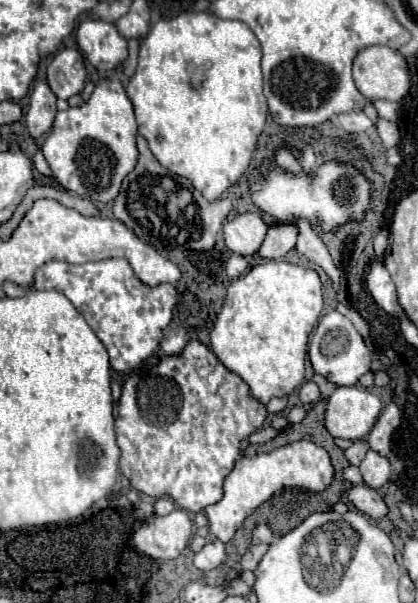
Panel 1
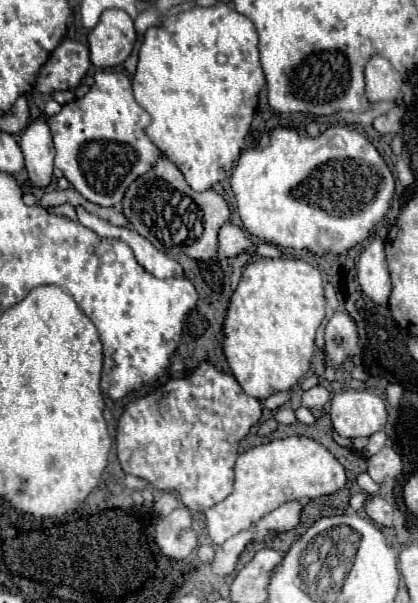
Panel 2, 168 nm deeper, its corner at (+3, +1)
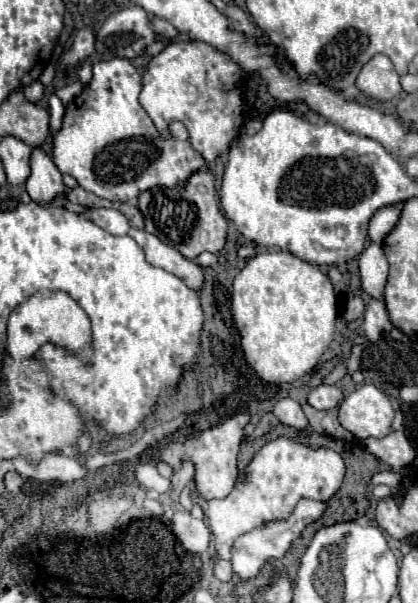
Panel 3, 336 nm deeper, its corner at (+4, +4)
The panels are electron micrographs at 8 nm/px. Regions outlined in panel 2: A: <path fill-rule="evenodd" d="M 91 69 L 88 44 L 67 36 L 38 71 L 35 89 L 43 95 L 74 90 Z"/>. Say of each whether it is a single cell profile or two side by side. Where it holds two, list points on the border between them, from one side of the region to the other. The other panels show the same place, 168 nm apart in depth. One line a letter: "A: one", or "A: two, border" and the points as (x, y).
A: one

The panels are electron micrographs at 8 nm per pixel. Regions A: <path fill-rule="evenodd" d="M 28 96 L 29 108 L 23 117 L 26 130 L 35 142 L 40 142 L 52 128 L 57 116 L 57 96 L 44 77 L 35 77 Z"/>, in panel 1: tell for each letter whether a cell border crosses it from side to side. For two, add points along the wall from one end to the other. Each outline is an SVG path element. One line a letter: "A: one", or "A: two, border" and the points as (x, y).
A: one

